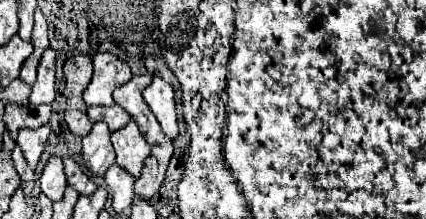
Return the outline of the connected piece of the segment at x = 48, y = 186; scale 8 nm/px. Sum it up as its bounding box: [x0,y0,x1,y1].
[39,156,67,202]

